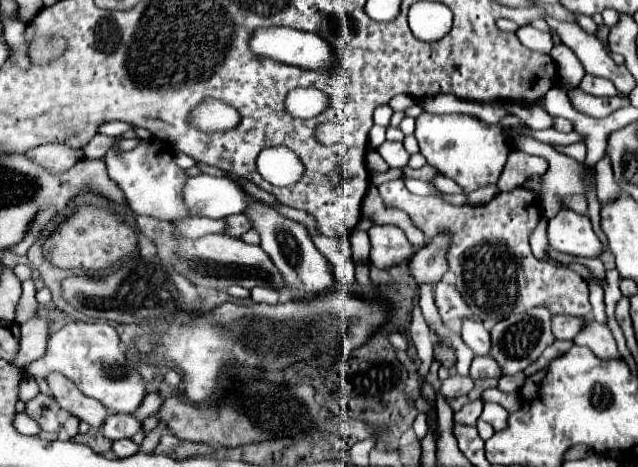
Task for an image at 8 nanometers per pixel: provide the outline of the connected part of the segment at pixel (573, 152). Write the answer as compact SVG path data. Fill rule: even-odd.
M572 143L572 145L556 145L556 151L558 151L558 153L564 153L564 155L568 155L568 157L576 159L578 163L582 163L582 161L584 161L584 149L586 149L586 147L582 147L582 143Z

